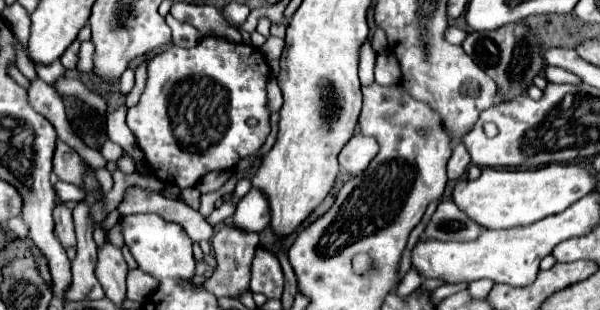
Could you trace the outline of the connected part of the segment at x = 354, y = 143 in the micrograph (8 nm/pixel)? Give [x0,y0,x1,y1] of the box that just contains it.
[339,134,379,176]

